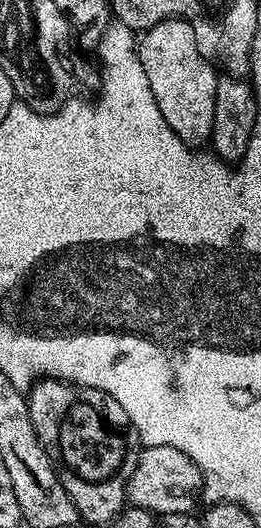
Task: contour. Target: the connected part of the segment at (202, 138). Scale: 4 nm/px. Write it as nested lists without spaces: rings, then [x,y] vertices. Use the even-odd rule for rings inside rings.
[[[188,18],[164,19],[153,27],[144,28],[140,36],[137,52],[139,61],[143,61],[143,73],[147,73],[147,82],[151,84],[151,93],[155,93],[155,105],[159,105],[159,113],[163,113],[163,121],[174,133],[190,145],[205,145],[210,142],[209,134],[213,128],[215,117],[215,89],[217,88],[218,72],[214,64],[209,64],[201,56],[201,47],[197,44],[197,31]]]

